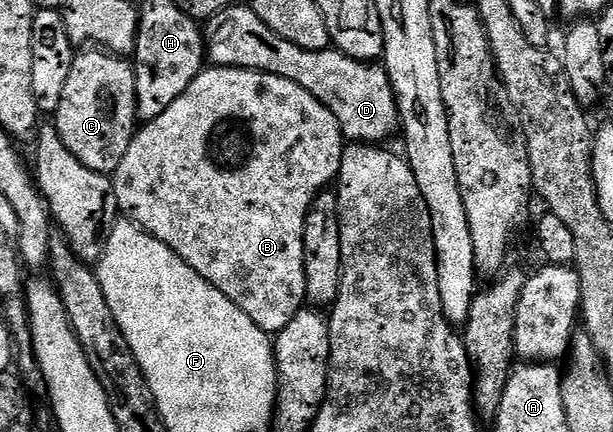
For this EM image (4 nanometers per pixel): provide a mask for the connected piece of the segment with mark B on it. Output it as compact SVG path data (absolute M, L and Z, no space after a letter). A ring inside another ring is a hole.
M206 67L188 87L188 91L184 91L184 95L180 95L180 99L176 99L176 103L168 107L168 111L164 111L164 115L145 122L135 132L128 152L125 153L124 159L120 159L120 167L116 167L112 174L118 212L125 220L134 222L180 254L206 282L216 286L229 301L236 303L236 307L247 313L266 333L277 335L284 327L288 327L288 323L292 323L292 319L306 301L304 231L308 211L319 193L335 184L340 171L343 148L342 124L338 122L336 115L332 115L332 111L328 111L328 107L324 107L324 103L320 103L320 99L304 91L300 83L284 79L280 75L251 69Z

